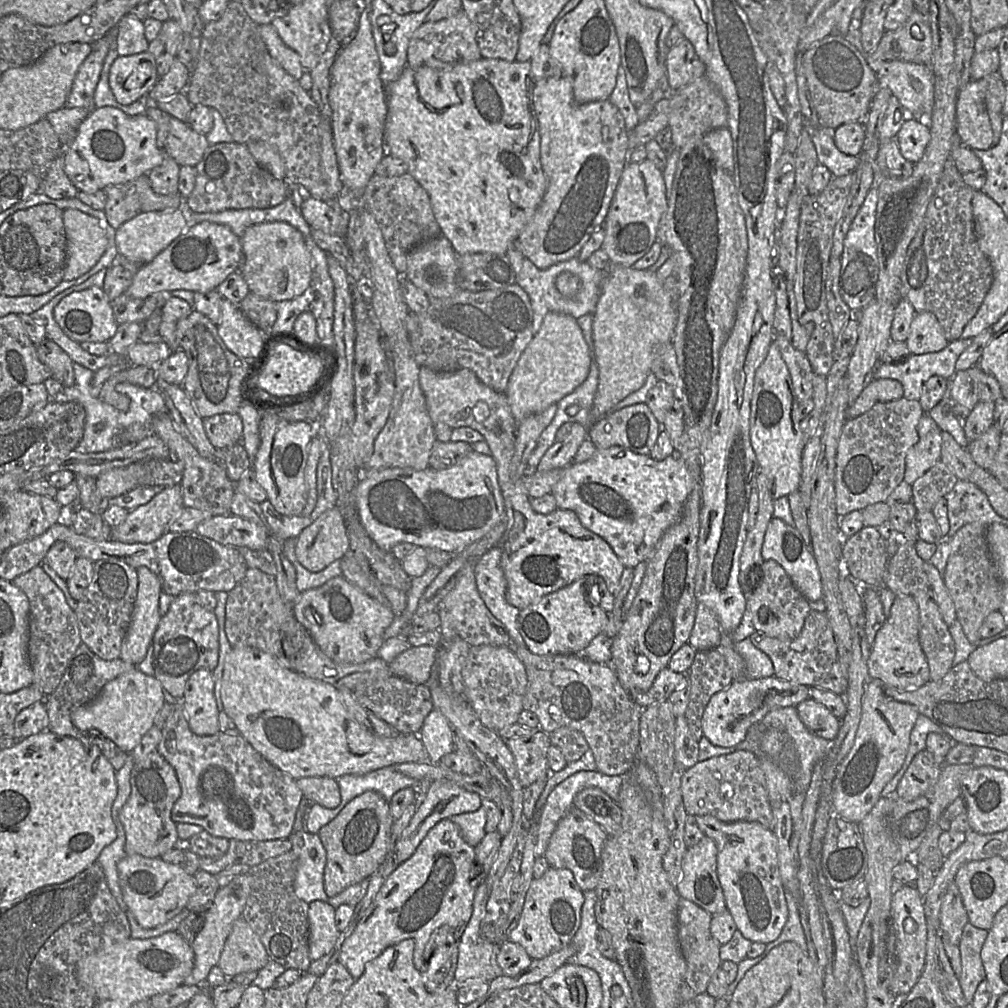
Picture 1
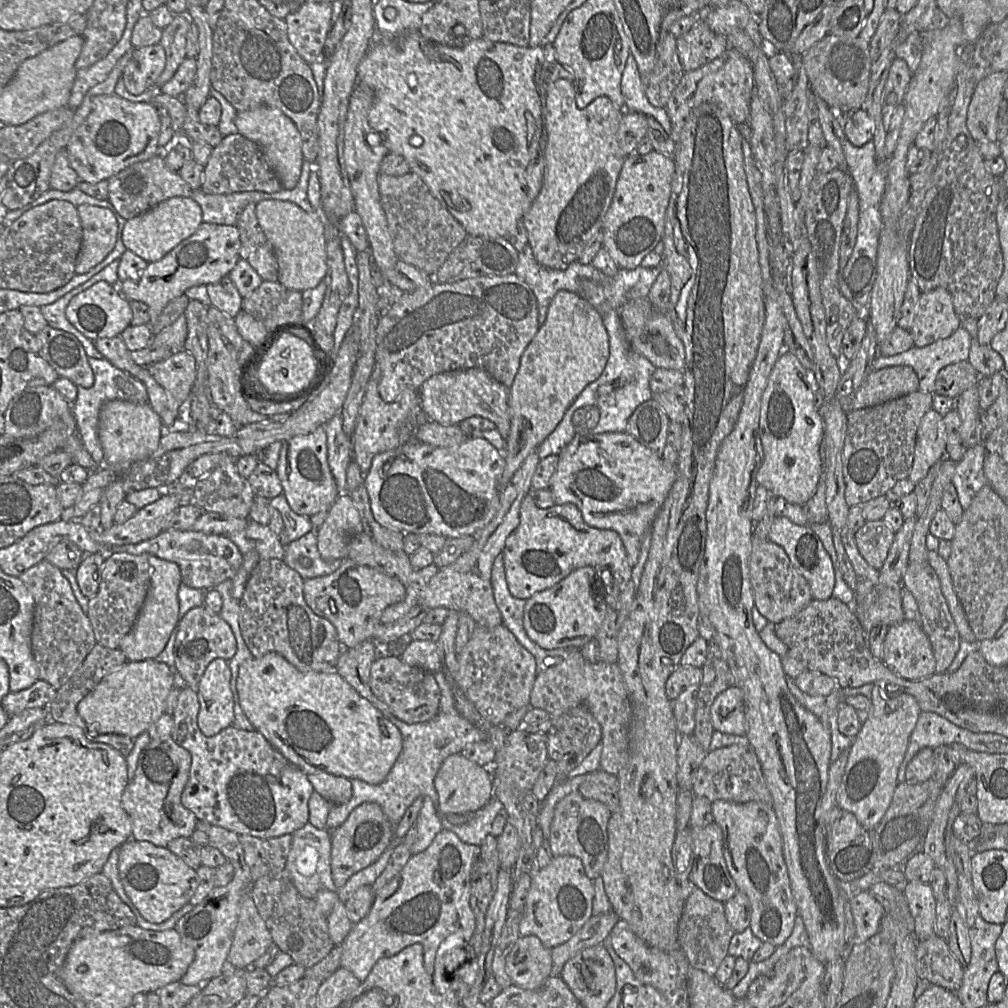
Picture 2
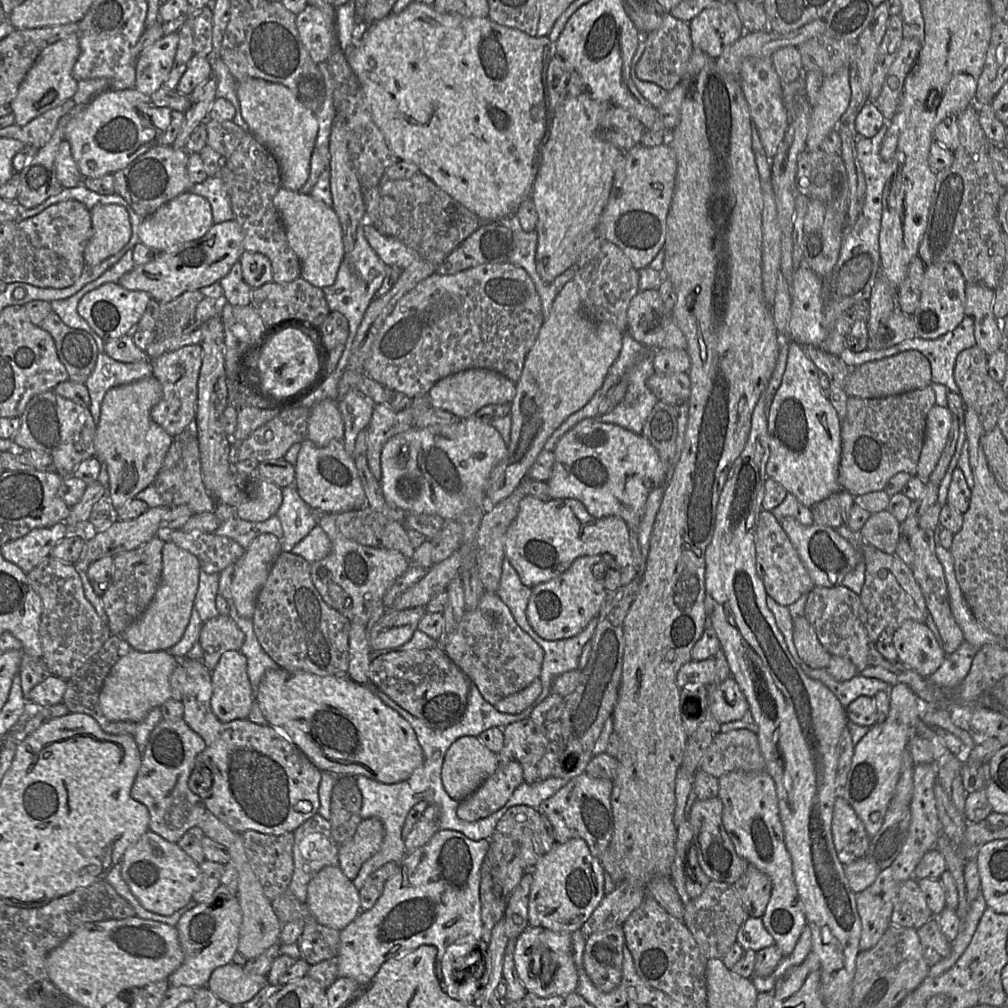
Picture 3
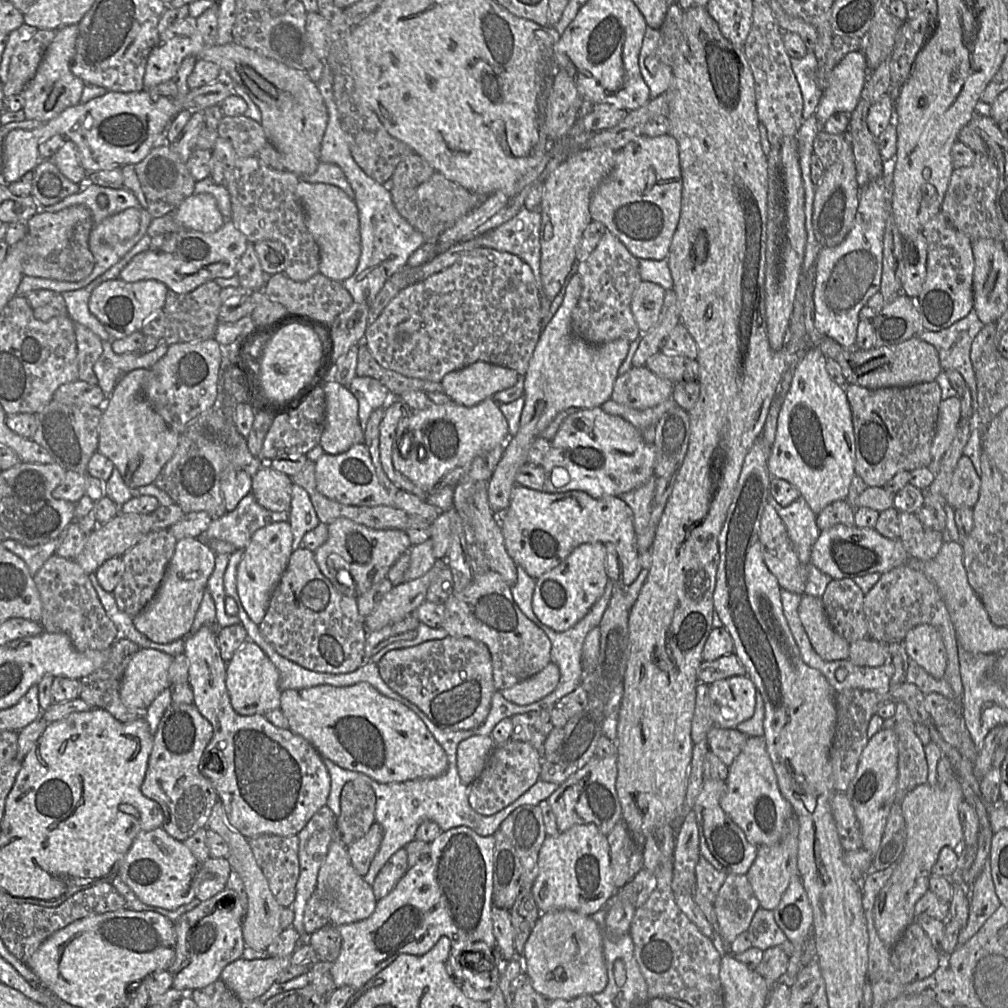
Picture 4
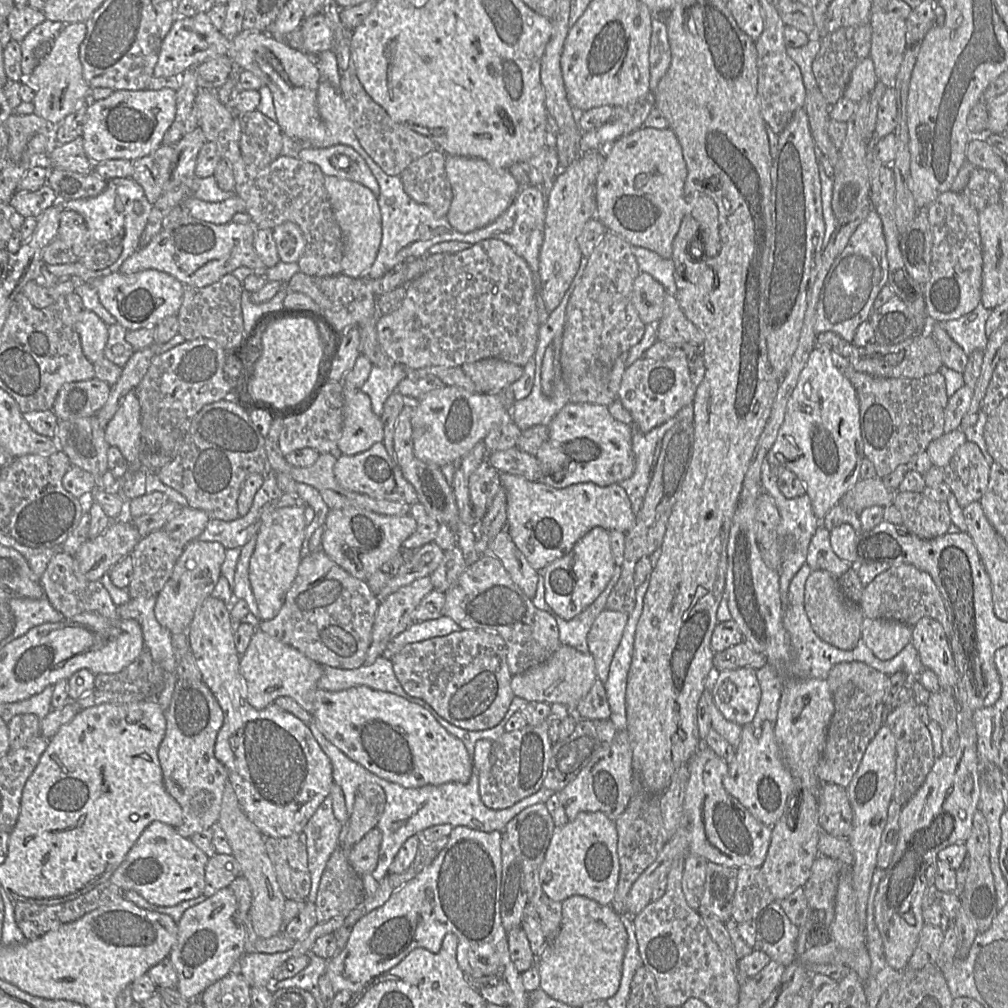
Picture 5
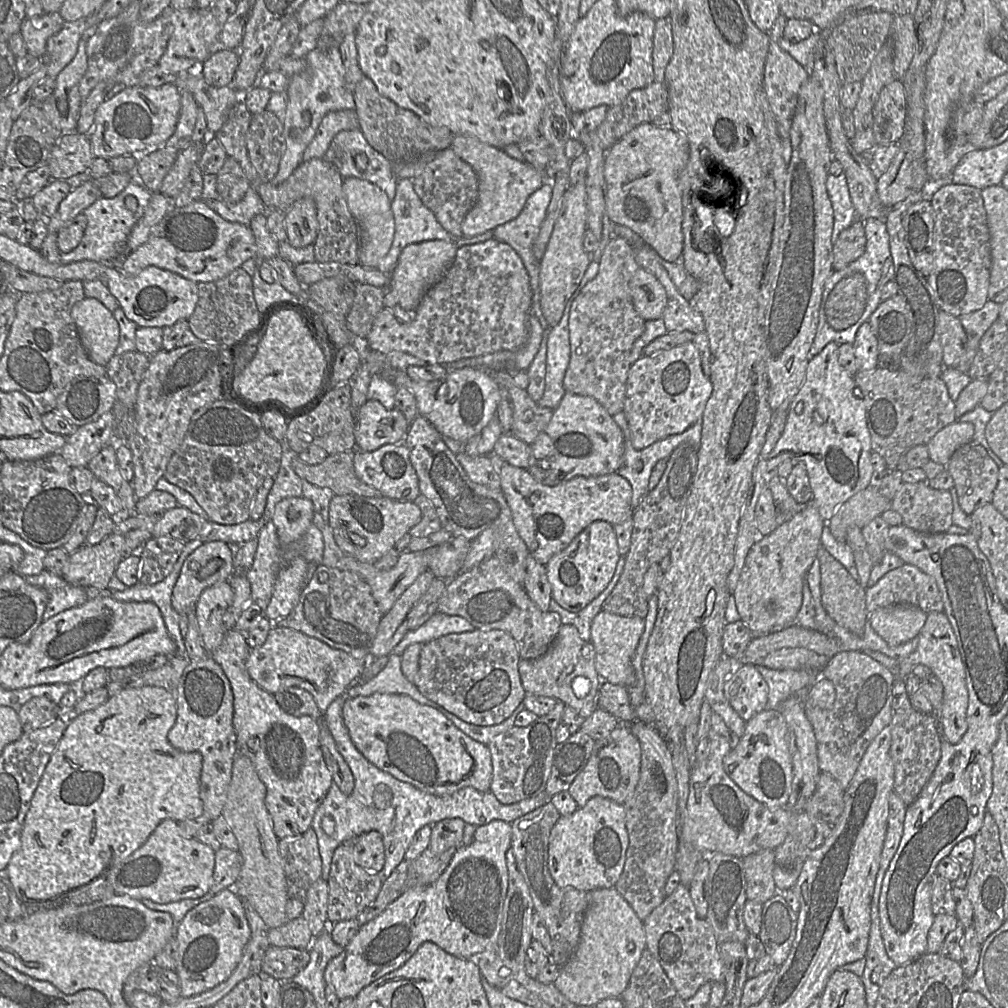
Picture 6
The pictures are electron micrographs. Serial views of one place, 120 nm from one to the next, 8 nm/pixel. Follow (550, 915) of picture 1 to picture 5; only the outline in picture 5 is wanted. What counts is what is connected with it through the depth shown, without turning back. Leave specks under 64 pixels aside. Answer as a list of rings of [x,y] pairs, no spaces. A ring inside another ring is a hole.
[[[581,812],[574,820],[556,827],[540,867],[544,893],[556,902],[580,895],[610,905],[619,878],[617,842],[615,821],[602,812]]]

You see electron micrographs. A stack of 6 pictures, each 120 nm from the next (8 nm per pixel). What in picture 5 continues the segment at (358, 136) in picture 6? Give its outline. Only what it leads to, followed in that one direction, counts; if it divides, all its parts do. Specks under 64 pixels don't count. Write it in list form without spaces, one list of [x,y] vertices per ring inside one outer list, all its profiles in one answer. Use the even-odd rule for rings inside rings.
[[[350,146],[303,147],[298,156],[304,162],[317,165],[325,176],[357,182],[379,195],[379,184],[365,159]]]

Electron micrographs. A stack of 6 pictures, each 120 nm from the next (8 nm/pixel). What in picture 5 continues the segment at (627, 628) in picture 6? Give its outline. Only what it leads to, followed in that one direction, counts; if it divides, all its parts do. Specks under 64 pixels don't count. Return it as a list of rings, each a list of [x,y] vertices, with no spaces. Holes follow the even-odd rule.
[[[604,609],[592,624],[588,636],[588,653],[595,661],[596,676],[605,682],[614,653],[619,646],[629,614]]]

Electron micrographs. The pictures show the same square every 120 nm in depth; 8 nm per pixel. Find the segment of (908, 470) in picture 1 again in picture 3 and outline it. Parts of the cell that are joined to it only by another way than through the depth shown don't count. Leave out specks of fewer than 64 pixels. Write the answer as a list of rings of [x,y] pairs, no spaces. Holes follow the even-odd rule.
[[[934,405],[926,419],[926,432],[915,475],[927,481],[946,446],[952,427],[952,414],[947,407]]]

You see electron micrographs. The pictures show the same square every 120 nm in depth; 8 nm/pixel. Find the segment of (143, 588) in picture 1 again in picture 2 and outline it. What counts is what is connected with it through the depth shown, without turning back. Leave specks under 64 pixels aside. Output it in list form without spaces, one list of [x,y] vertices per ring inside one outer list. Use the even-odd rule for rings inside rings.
[[[149,556],[150,585],[132,629],[121,639],[119,648],[128,661],[155,659],[166,647],[180,620],[178,590],[181,572],[177,563]]]

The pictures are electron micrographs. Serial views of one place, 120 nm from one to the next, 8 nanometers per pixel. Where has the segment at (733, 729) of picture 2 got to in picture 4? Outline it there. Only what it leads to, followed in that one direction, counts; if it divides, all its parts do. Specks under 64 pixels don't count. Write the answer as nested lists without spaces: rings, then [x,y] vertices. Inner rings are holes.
[[[747,675],[717,680],[709,686],[710,714],[721,728],[734,729],[755,711],[756,687]]]

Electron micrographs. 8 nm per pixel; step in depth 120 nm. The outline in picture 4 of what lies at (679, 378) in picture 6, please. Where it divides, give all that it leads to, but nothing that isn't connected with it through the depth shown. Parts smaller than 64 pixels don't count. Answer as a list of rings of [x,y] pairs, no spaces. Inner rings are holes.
[[[631,367],[615,381],[611,400],[628,408],[644,410],[653,408],[672,398],[674,384],[652,373],[647,367]]]

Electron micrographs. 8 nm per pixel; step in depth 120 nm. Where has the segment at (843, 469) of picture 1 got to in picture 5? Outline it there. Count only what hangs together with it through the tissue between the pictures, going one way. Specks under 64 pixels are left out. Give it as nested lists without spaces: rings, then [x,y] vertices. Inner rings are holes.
[[[855,371],[849,381],[859,401],[864,458],[873,463],[878,478],[884,478],[900,464],[907,465],[912,456],[925,451],[933,440],[944,433],[944,415],[949,397],[945,379],[938,371],[922,378],[885,378]]]

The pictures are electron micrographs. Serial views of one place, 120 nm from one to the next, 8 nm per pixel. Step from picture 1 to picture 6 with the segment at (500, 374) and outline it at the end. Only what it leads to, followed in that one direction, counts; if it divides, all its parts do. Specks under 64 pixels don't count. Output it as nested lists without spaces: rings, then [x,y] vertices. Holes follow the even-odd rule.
[[[488,239],[483,242],[464,245],[458,248],[455,259],[445,275],[423,296],[419,306],[415,310],[415,318],[413,321],[403,323],[399,321],[389,309],[383,307],[373,322],[372,328],[367,335],[367,341],[371,349],[384,355],[396,351],[405,352],[423,360],[426,364],[447,364],[464,358],[477,357],[503,350],[516,351],[525,344],[528,337],[528,318],[531,304],[532,290],[530,287],[529,275],[520,256],[509,244],[496,239]]]

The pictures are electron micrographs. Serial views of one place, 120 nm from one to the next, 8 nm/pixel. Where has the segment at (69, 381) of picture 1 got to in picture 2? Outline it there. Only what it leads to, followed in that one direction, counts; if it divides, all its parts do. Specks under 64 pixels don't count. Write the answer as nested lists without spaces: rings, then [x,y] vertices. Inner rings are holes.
[[[47,325],[36,334],[40,355],[58,373],[78,387],[93,385],[94,375],[89,357],[77,337],[69,332]]]

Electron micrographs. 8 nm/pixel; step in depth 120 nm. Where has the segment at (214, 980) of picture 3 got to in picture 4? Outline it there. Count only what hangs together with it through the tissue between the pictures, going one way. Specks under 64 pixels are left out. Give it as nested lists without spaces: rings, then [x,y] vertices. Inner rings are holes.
[[[290,956],[254,960],[240,957],[224,967],[220,979],[241,1002],[255,1000],[277,982],[290,961]]]

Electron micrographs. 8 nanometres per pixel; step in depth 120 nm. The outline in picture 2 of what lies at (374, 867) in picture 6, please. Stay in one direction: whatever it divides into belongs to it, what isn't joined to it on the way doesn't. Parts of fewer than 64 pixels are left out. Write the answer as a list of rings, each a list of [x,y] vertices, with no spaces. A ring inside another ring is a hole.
[[[363,802],[354,808],[347,819],[330,831],[331,876],[336,889],[342,888],[355,873],[374,863],[394,838],[394,827],[381,806],[375,802]]]

